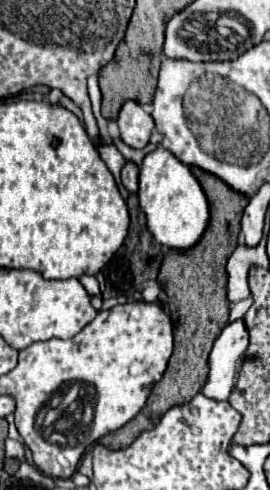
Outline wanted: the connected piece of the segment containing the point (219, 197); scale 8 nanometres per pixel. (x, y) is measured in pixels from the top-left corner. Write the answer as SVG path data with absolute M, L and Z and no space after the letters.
M189 166L193 176L199 180L207 200L209 200L209 226L205 228L201 240L189 248L189 250L169 250L163 258L161 264L161 272L159 272L159 280L165 286L169 300L169 312L173 316L175 322L175 350L171 356L171 362L163 374L163 378L153 386L151 396L147 400L147 404L143 406L143 410L125 426L121 426L119 430L103 436L99 442L109 446L109 448L127 448L143 430L155 428L161 420L161 416L177 404L189 402L197 392L201 392L201 388L207 382L209 376L209 352L213 348L213 340L221 334L221 330L227 326L227 322L233 322L237 318L243 317L253 303L252 296L239 301L230 310L229 302L227 302L227 272L225 272L225 264L227 258L231 254L231 250L235 250L237 246L237 238L239 238L239 218L243 214L243 206L247 206L247 196L241 192L235 192L233 188L229 188L223 180L219 180L217 176L197 168L197 166Z

